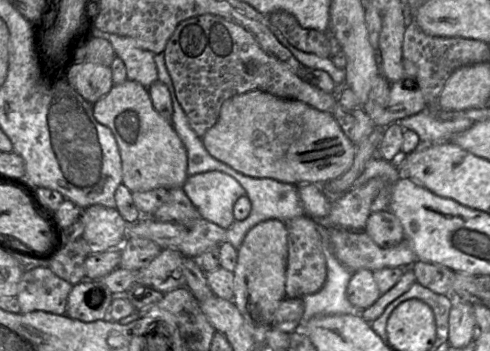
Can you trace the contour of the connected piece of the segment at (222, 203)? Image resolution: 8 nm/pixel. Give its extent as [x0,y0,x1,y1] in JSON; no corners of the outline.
[183,171,246,229]

